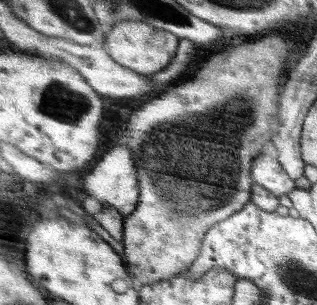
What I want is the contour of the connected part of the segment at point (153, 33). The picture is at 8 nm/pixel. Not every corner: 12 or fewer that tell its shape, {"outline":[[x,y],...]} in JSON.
{"outline":[[112,23],[104,44],[118,64],[146,76],[179,46],[171,32]]}

